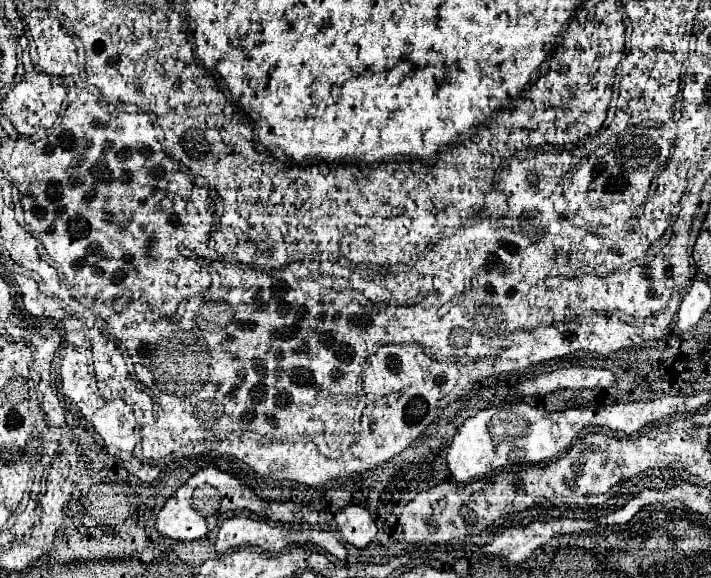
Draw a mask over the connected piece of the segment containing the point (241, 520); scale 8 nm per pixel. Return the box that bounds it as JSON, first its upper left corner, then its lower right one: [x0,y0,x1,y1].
[215,515,283,553]

